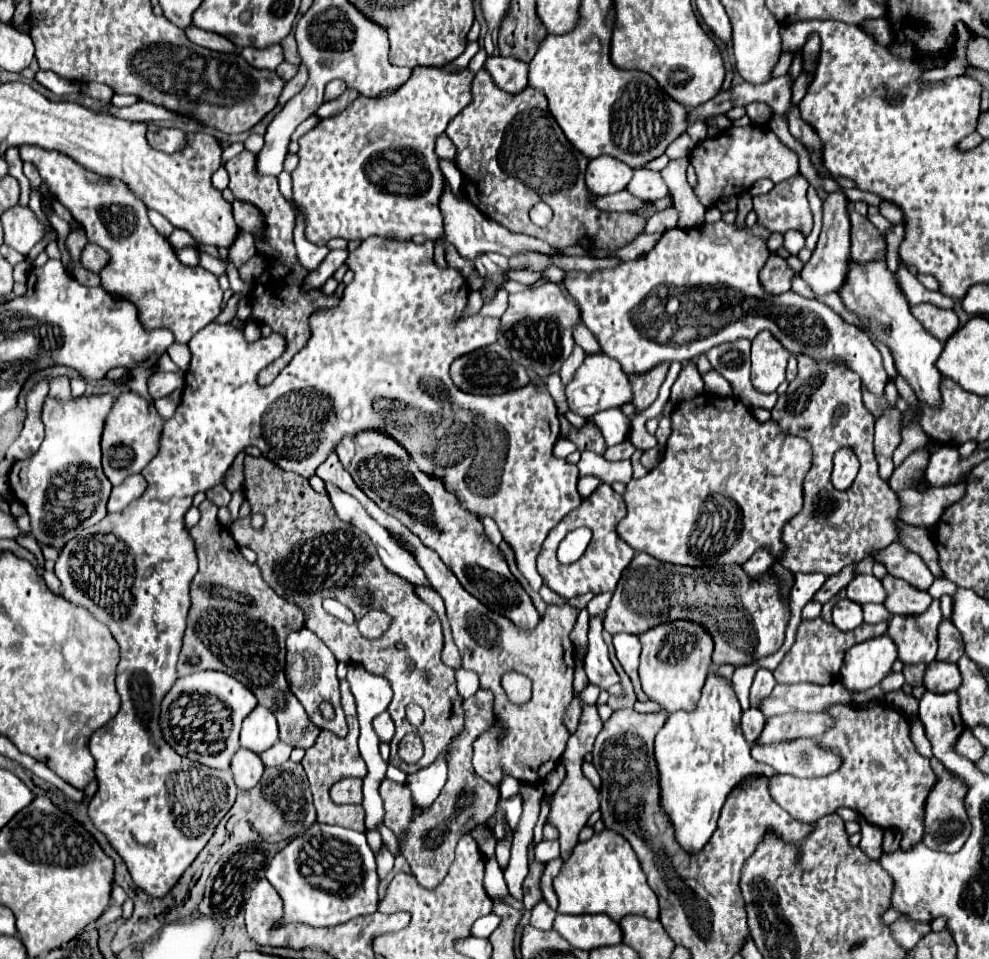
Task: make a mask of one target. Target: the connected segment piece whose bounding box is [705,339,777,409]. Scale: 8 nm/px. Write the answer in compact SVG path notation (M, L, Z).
M737 339L729 343L721 343L713 347L707 355L709 363L713 365L715 371L719 371L733 387L735 399L745 403L745 407L755 409L773 409L777 401L777 393L759 393L751 385L751 361L749 361L749 351L751 351L751 341L749 339Z

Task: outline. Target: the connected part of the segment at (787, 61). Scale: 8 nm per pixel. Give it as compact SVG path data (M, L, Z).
M791 52L782 53L777 65L773 69L773 78L786 74L791 66L792 60L793 54Z

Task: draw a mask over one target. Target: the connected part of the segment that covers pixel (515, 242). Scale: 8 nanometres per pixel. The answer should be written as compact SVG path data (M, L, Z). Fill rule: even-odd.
M449 185L445 187L445 195L441 199L441 211L445 213L445 233L449 235L449 239L453 239L453 245L457 247L457 251L461 251L461 255L465 255L469 259L473 259L481 251L485 251L485 253L497 251L505 257L511 257L519 251L539 251L539 253L547 253L547 255L557 255L557 249L547 245L545 241L533 239L529 235L511 233L505 227L501 227L499 223L493 223L493 219L487 219L485 215L481 215L481 211L477 211L477 207L473 207L473 203L469 203L467 199L455 199Z

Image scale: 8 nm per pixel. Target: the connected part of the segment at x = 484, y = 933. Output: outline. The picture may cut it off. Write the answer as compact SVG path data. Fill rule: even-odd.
M477 919L471 927L471 935L473 937L489 937L495 931L497 923L499 923L499 919Z

